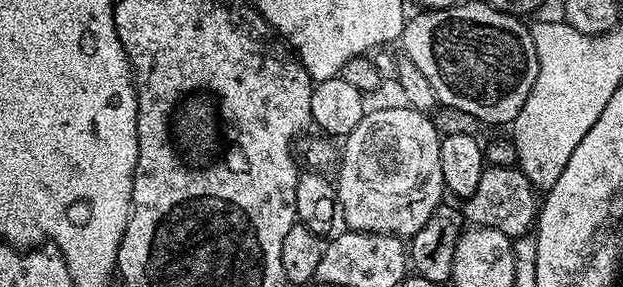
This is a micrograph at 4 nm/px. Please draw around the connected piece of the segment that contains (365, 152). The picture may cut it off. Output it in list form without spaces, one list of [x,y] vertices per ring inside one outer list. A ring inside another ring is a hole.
[[[414,108],[366,112],[359,126],[355,126],[355,130],[344,137],[341,170],[335,175],[337,203],[343,224],[345,220],[344,227],[354,232],[391,234],[402,238],[411,238],[423,230],[423,222],[435,214],[446,195],[443,166],[439,166],[441,137],[434,121],[426,113],[417,112]]]

